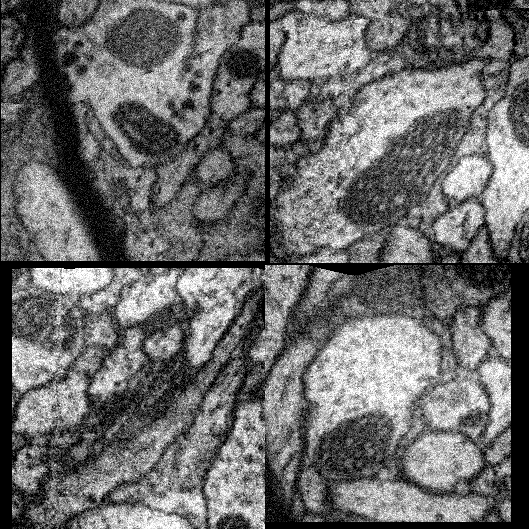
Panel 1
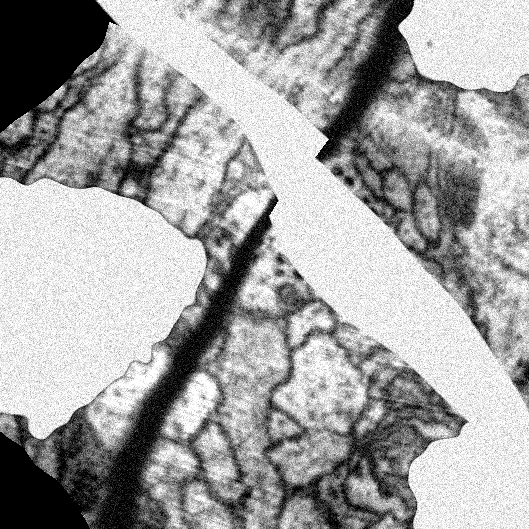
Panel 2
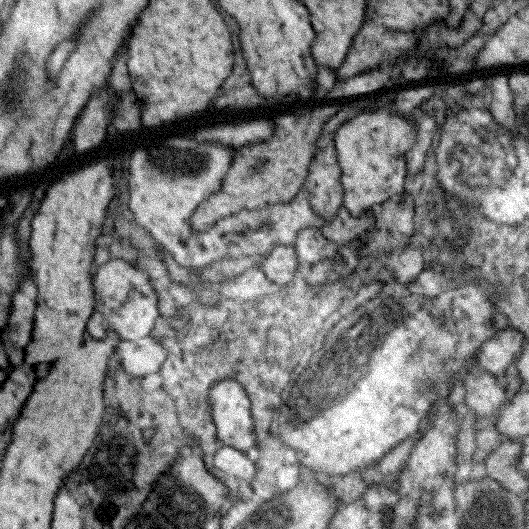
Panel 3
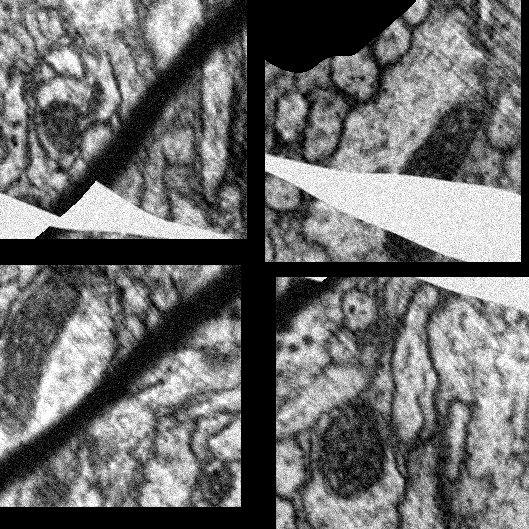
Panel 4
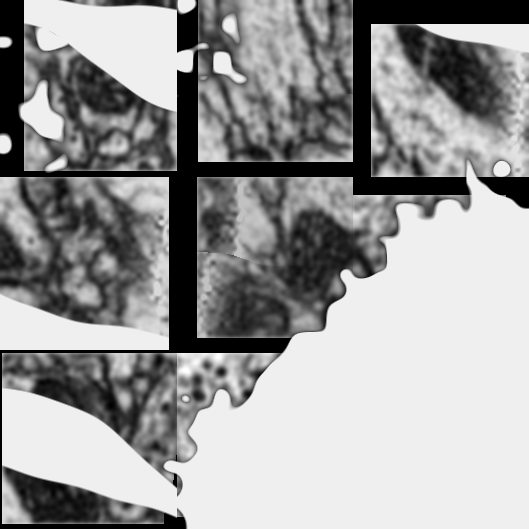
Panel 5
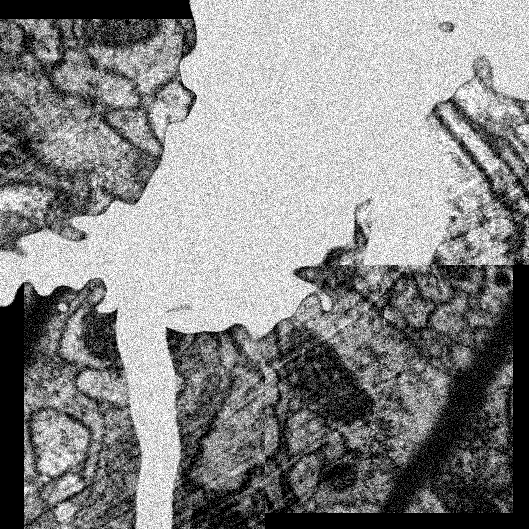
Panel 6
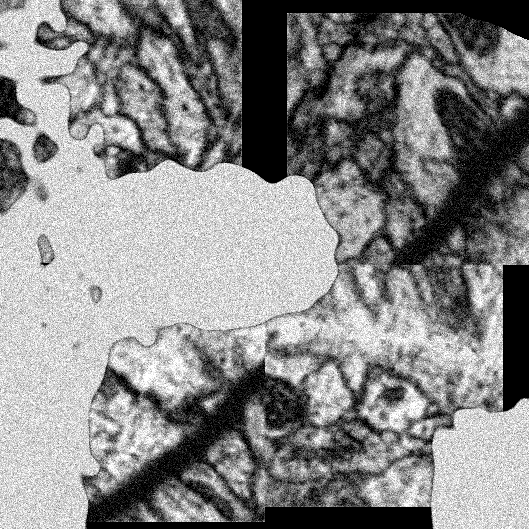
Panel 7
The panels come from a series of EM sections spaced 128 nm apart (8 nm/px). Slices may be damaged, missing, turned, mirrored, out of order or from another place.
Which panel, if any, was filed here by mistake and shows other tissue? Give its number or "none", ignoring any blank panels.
none

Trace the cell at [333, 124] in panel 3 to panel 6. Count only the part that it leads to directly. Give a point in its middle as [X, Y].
[436, 287]

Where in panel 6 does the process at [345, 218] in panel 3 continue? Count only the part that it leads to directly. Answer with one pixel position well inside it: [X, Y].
[406, 298]

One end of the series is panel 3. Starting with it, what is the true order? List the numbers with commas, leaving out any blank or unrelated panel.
3, 2, 6, 1, 7, 4, 5

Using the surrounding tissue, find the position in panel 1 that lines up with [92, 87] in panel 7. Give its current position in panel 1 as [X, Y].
[41, 366]

